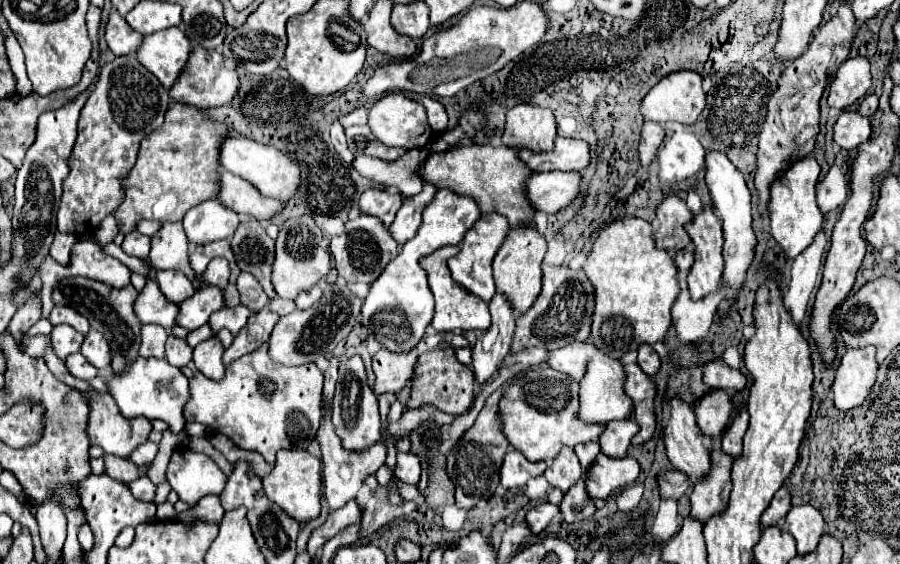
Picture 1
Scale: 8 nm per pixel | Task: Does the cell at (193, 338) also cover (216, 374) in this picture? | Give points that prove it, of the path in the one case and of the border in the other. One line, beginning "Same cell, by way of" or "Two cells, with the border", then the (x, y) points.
Two cells, with the border (194, 349), (195, 346), (197, 346), (197, 344), (200, 344), (201, 342), (204, 342), (205, 340), (212, 338), (214, 335)

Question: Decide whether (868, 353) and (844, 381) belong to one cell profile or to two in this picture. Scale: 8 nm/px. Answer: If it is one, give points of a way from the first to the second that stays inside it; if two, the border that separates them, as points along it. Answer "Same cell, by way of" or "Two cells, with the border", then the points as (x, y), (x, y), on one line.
Same cell, by way of (859, 363)

